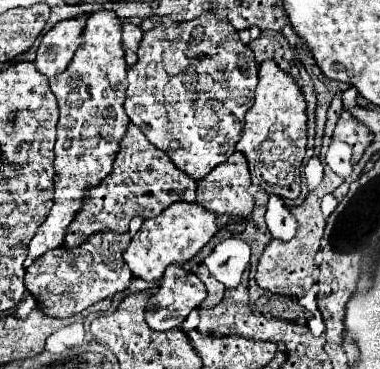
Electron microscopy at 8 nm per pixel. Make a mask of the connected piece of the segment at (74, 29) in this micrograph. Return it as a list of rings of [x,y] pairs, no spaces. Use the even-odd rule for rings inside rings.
[[[84,16],[60,20],[40,40],[34,66],[48,78],[62,74],[74,56],[74,40],[84,30]]]

